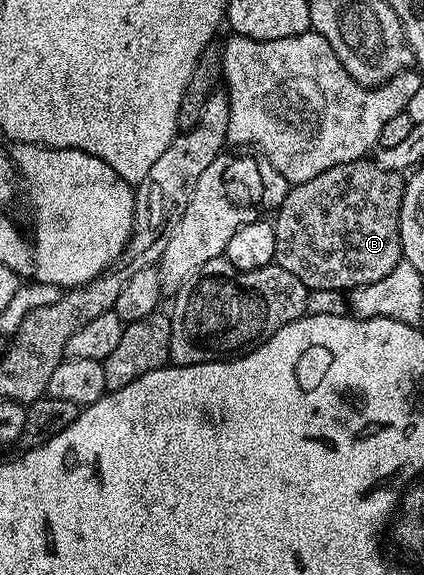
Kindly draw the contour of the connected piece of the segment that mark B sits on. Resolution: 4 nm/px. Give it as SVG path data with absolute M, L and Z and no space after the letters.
M364 158L342 163L303 184L292 186L273 216L277 238L274 263L289 270L308 290L343 292L385 278L403 259L399 215L404 183L400 173L387 171L376 161Z

